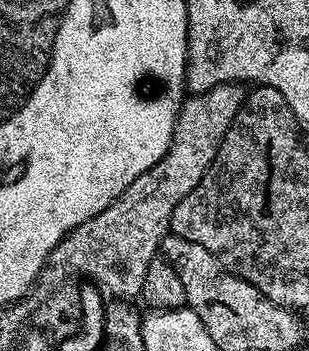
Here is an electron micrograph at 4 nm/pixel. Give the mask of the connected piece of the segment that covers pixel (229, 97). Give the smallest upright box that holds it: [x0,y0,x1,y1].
[50,83,247,299]

